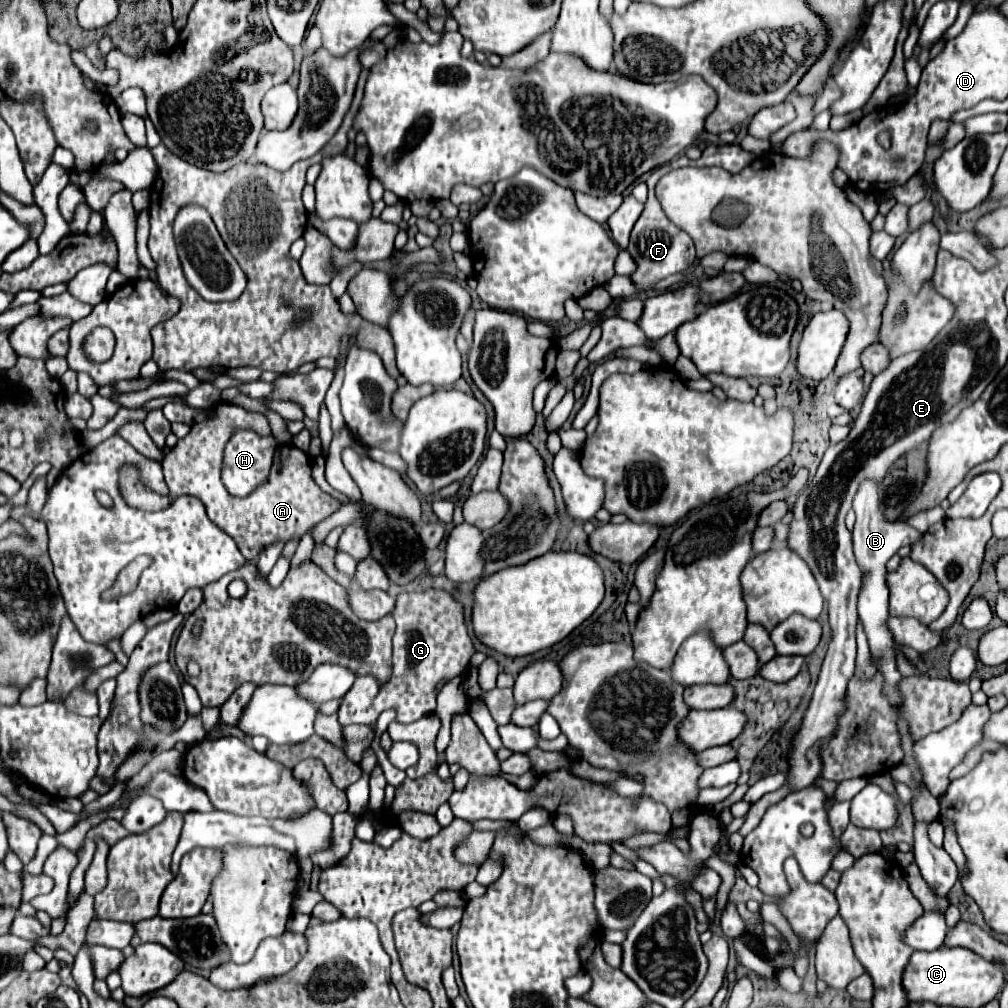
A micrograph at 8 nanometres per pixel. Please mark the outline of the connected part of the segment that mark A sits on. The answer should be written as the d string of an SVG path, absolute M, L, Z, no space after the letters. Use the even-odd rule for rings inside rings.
M219 403L219 407L215 407L213 419L195 423L191 431L183 439L179 439L177 445L163 457L163 473L169 487L169 495L161 496L153 489L145 487L139 479L137 467L123 465L119 473L119 489L123 499L131 507L159 511L169 507L179 495L195 495L205 503L209 519L235 539L235 543L247 559L257 559L257 555L275 541L287 543L295 537L301 539L307 533L307 529L315 527L319 521L323 521L341 507L337 499L323 493L321 487L313 481L309 457L291 443L279 447L269 481L265 485L255 489L255 493L251 493L245 499L231 497L225 485L221 483L221 463L223 447L229 441L231 433L238 428L253 430L259 435L271 435L269 422L263 414L249 412L230 403Z

